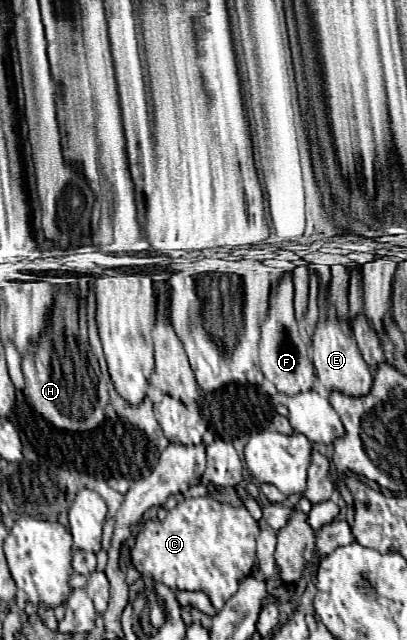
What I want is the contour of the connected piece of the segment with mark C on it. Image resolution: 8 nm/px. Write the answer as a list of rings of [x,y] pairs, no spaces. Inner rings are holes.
[[[211,497],[185,499],[177,503],[167,511],[163,523],[147,521],[137,533],[135,547],[131,549],[133,565],[141,575],[149,575],[169,589],[179,587],[185,591],[203,591],[219,611],[225,601],[237,593],[243,577],[253,569],[255,537],[259,533],[257,521],[263,515],[257,503],[245,503],[245,507],[219,503]]]

